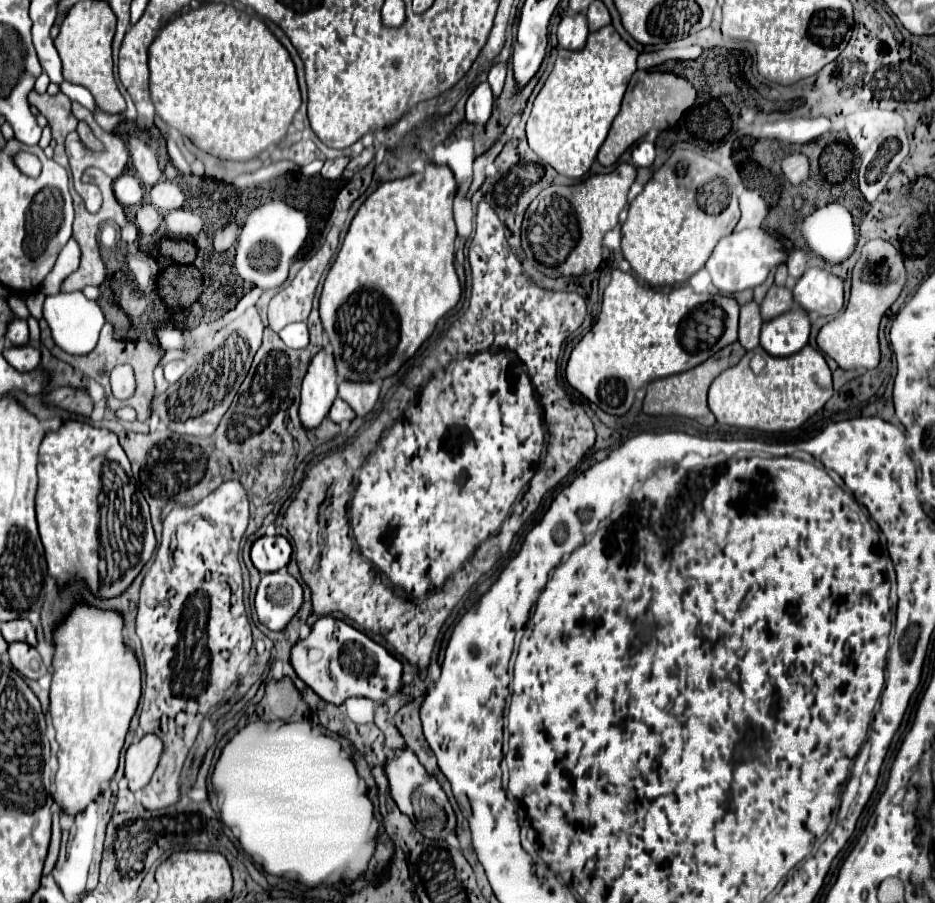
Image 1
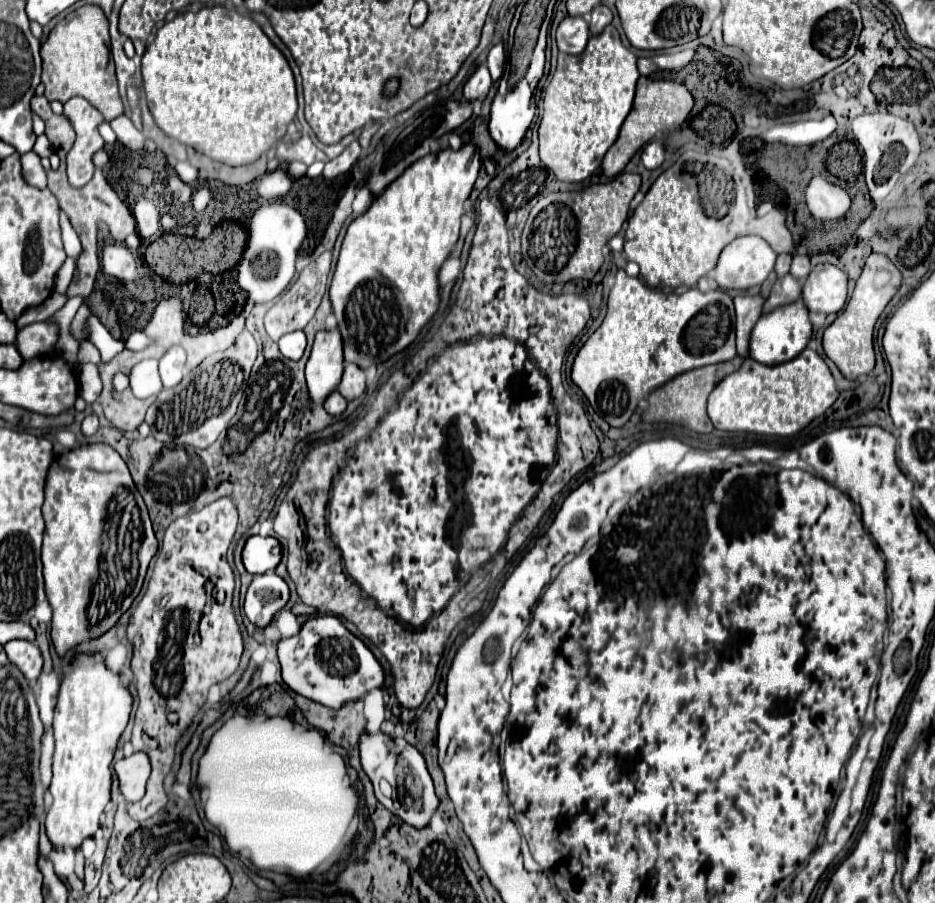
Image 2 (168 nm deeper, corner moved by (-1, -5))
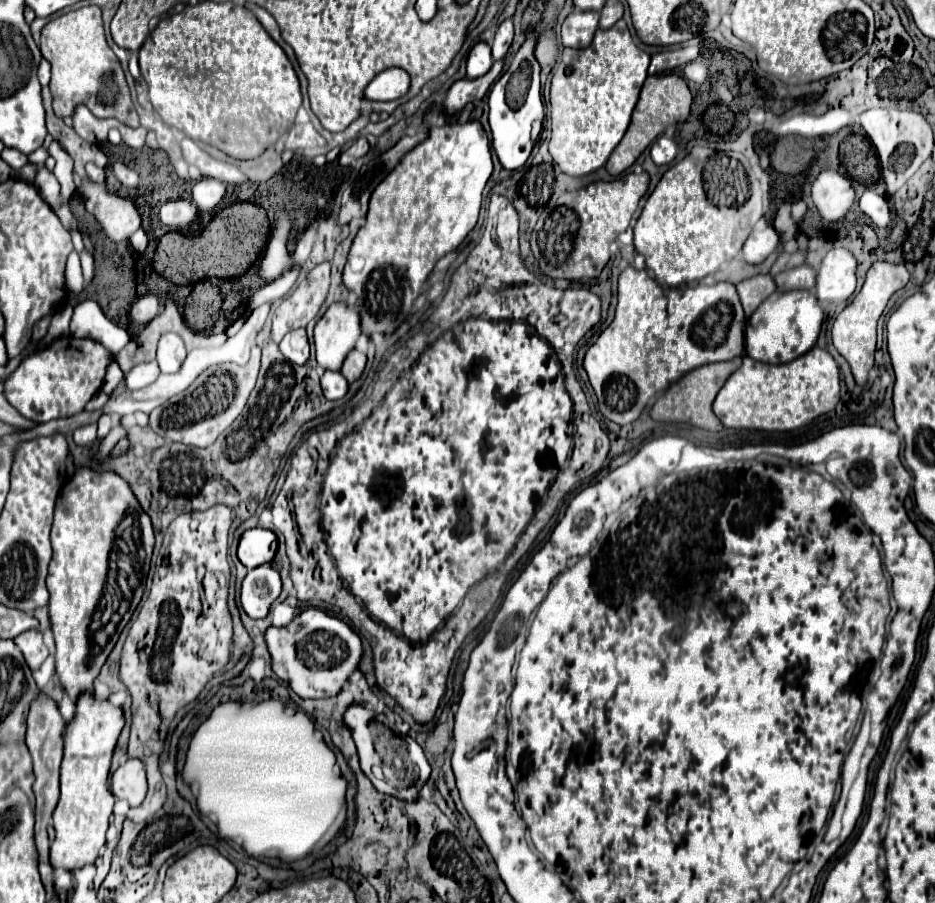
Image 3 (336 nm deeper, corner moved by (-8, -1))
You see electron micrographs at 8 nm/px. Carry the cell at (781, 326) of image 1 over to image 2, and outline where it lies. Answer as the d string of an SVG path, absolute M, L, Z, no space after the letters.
M801 300L789 304L789 306L779 306L769 314L763 314L757 324L751 330L751 340L749 340L749 358L761 364L783 364L795 356L799 356L811 338L811 322L807 316L807 308Z

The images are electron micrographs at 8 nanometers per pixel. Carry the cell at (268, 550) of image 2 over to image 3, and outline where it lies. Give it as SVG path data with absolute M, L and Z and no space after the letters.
M252 528L246 530L238 544L238 558L246 568L258 568L266 562L272 562L278 550L278 540L272 530Z

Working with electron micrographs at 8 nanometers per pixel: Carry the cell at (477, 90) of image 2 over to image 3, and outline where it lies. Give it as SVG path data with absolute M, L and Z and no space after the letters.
M480 42L476 44L472 50L470 50L470 56L468 56L468 78L480 78L482 74L486 74L492 66L492 54L490 54L490 46L486 42Z

